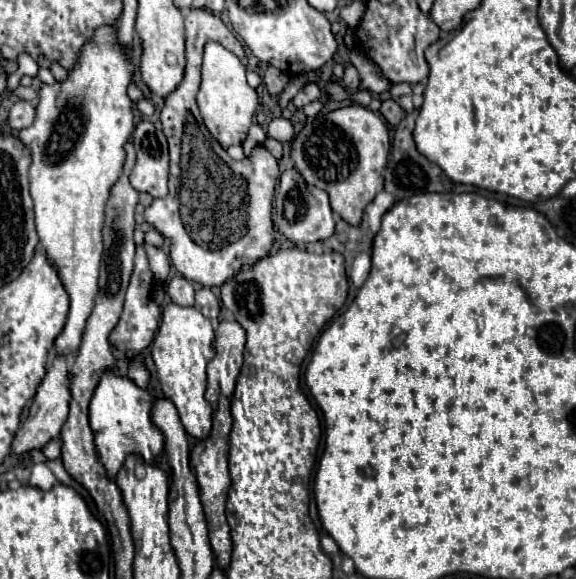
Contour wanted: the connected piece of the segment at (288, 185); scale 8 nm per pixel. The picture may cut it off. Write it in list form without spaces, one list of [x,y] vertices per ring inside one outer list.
[[[294,165],[286,167],[280,177],[280,187],[274,197],[274,209],[276,209],[276,223],[280,233],[284,233],[298,247],[328,239],[334,233],[334,219],[328,203],[328,193],[314,185],[308,185]]]

